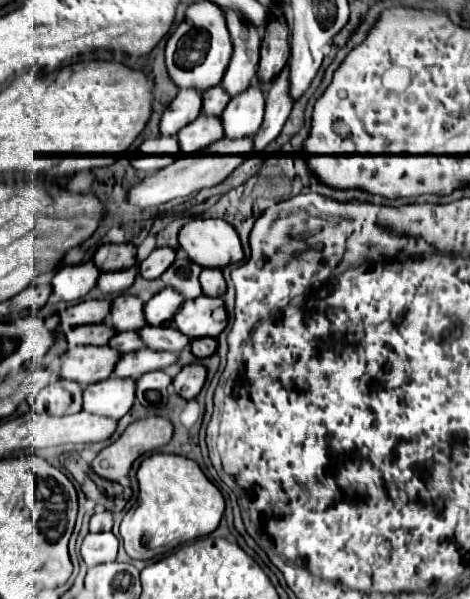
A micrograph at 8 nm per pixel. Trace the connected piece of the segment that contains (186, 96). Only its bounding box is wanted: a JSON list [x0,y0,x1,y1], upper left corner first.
[162,90,202,136]

